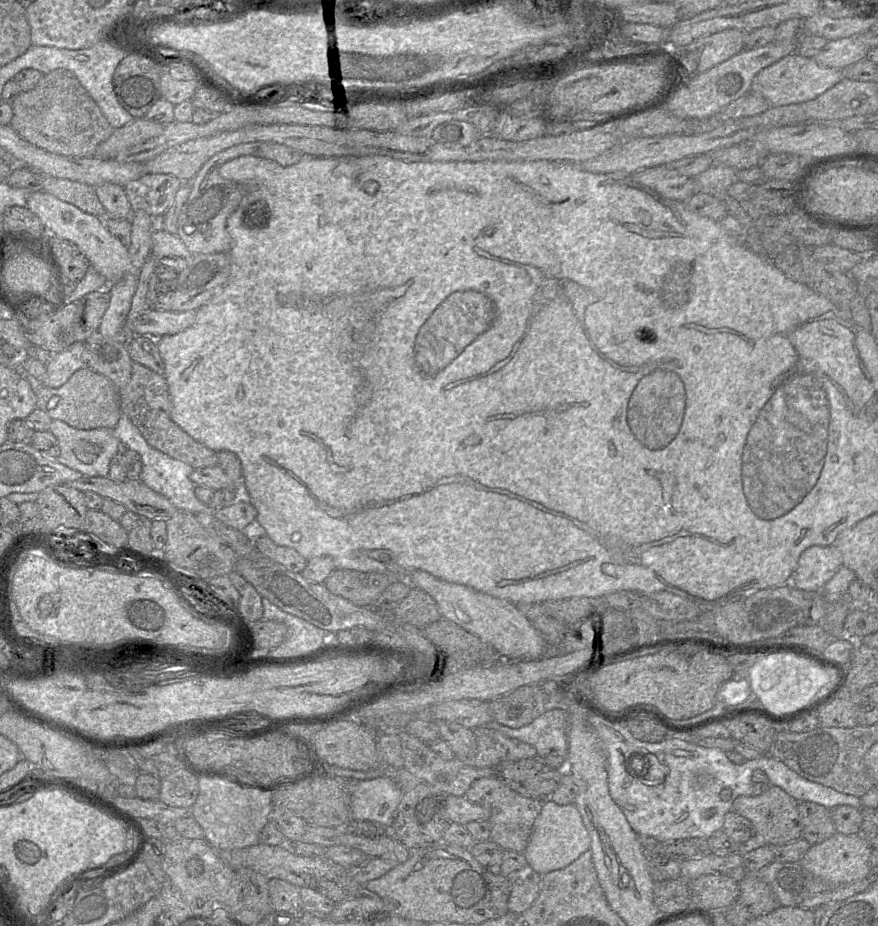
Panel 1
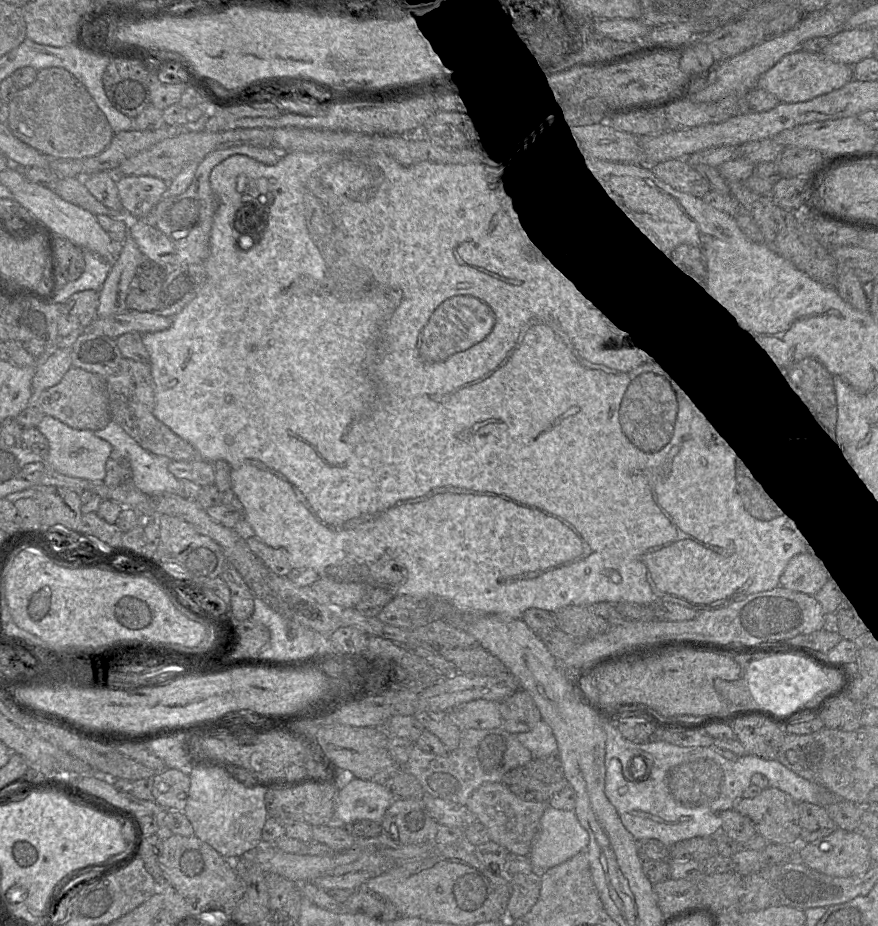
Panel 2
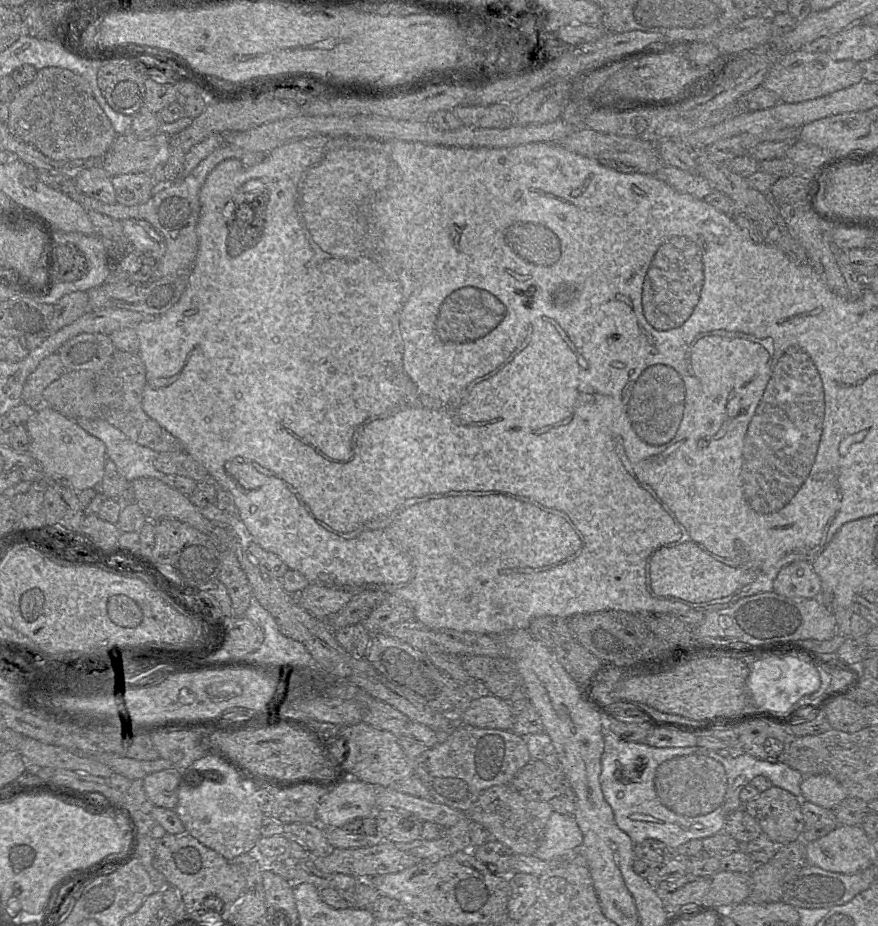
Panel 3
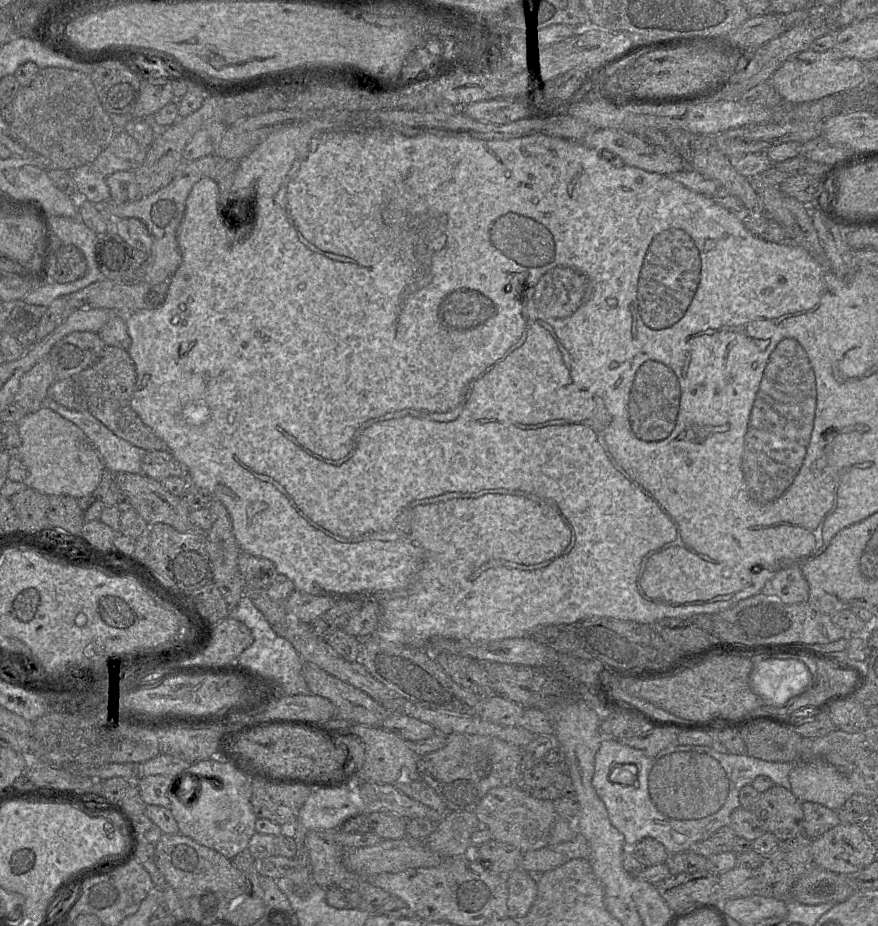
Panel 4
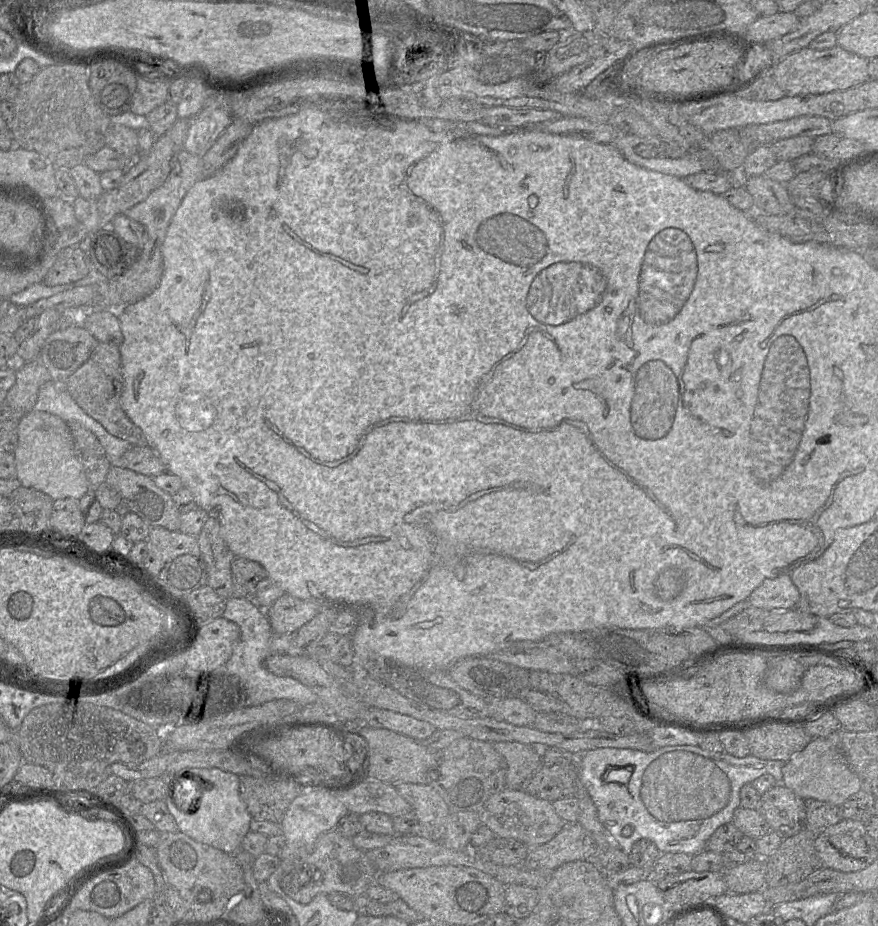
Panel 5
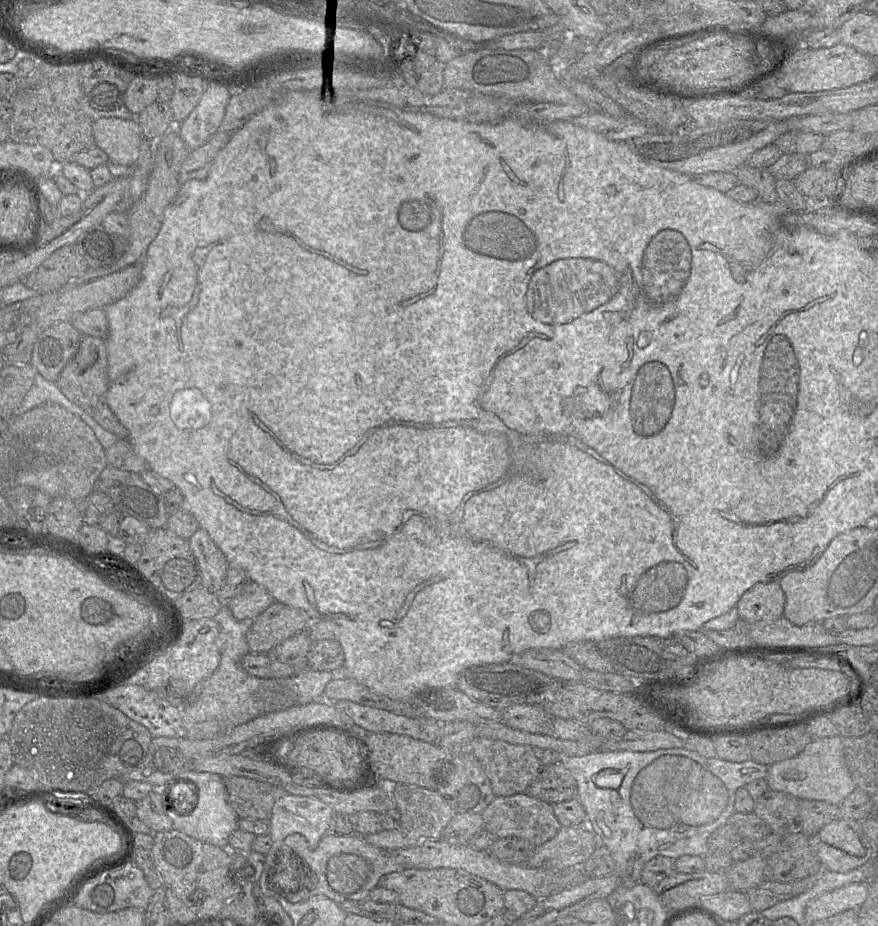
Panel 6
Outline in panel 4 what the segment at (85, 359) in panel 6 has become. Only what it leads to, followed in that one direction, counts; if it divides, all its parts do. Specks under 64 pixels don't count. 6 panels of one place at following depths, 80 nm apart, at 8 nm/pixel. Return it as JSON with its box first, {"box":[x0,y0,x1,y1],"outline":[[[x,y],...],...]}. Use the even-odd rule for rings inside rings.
{"box":[74,345,168,451],"outline":[[[106,345],[101,356],[74,378],[84,394],[84,407],[116,436],[146,451],[168,450],[167,444],[157,437],[131,408],[136,371],[134,362],[126,350]]]}

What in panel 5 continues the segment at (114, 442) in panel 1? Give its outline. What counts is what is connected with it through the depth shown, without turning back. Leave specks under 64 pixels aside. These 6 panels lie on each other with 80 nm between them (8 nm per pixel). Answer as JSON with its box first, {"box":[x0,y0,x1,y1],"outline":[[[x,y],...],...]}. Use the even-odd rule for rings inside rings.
{"box":[13,410,89,500],"outline":[[[31,410],[18,420],[17,433],[18,443],[13,456],[15,478],[21,486],[39,490],[52,500],[80,499],[89,492],[84,468],[67,422],[49,412]]]}

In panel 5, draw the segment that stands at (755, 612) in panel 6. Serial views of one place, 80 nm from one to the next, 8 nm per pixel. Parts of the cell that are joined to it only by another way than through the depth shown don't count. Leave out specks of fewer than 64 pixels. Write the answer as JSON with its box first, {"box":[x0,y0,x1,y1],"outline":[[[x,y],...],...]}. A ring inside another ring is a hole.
{"box":[747,574,799,610],"outline":[[[790,574],[765,579],[747,598],[750,606],[766,610],[789,610],[796,608],[799,591]]]}

